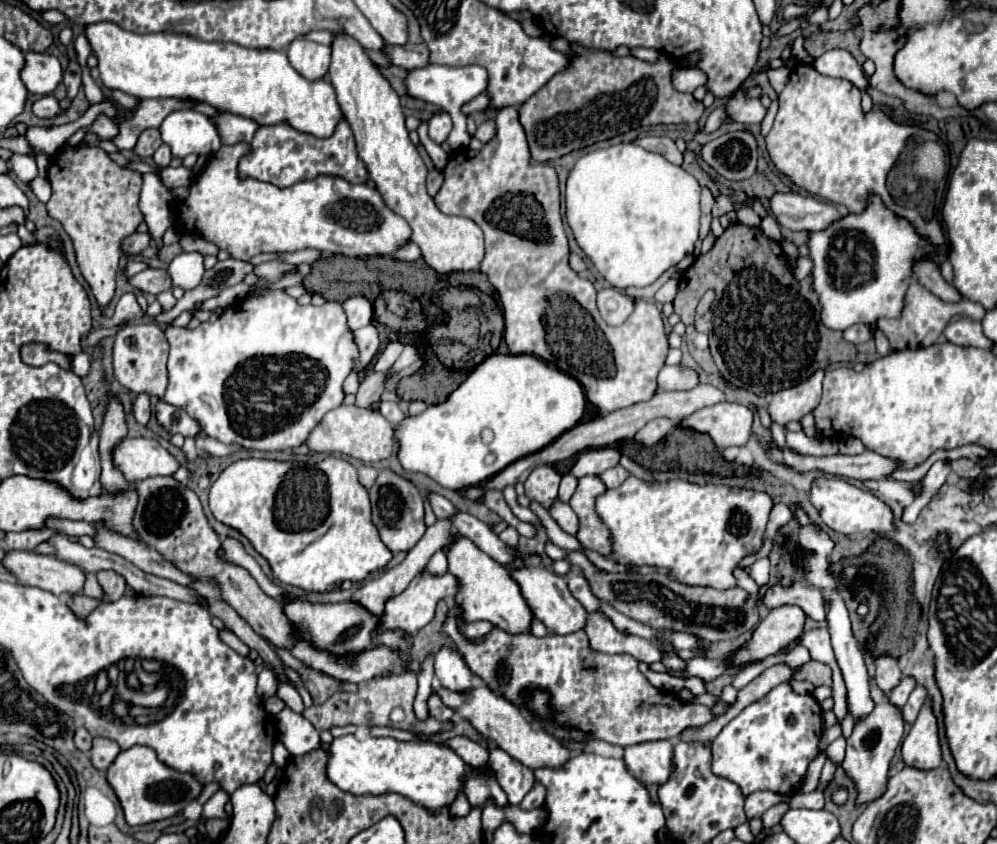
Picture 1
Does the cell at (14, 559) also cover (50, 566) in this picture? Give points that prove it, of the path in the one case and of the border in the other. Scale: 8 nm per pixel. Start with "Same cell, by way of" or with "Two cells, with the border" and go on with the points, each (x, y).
Same cell, by way of (43, 561)

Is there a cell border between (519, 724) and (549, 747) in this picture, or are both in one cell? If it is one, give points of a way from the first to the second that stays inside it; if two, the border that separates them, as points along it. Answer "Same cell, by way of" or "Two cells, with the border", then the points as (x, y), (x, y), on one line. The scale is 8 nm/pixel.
Same cell, by way of (529, 739), (548, 752)

